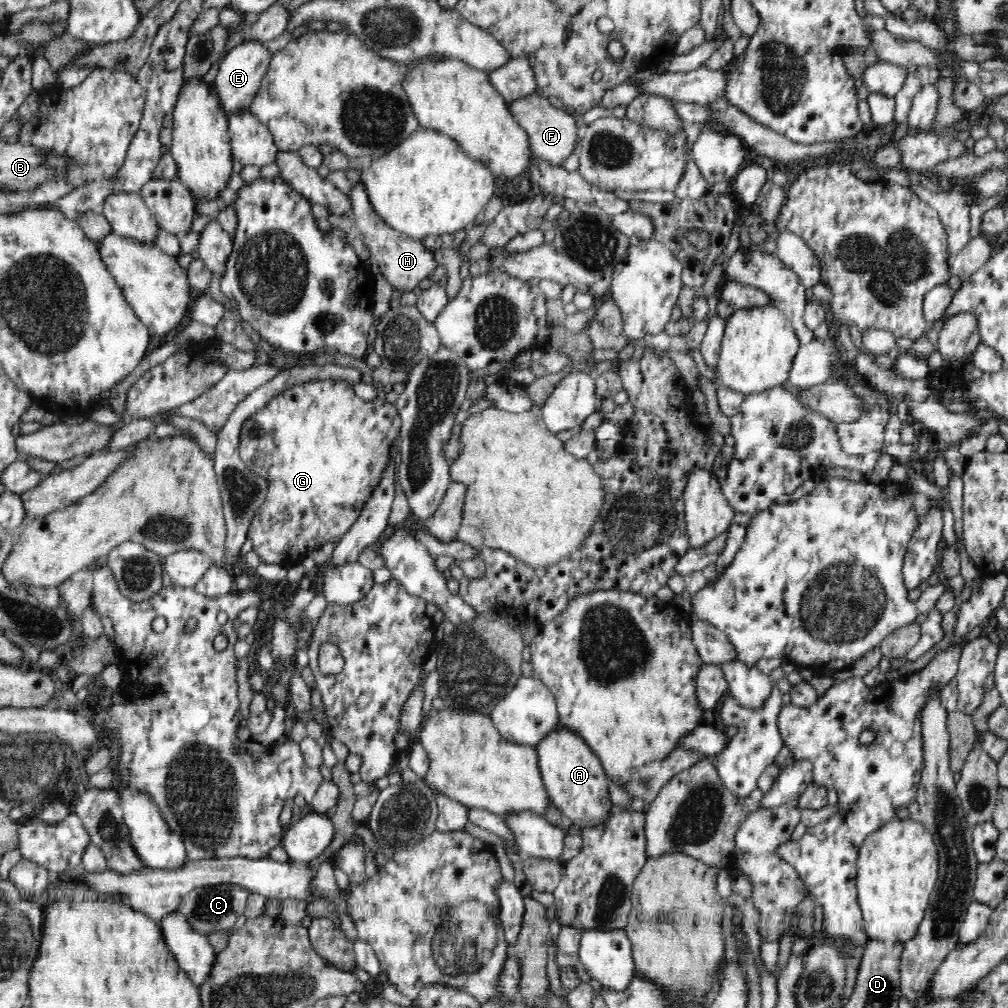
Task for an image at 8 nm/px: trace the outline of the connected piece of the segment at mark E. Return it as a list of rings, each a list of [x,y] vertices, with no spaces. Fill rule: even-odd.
[[[260,41],[240,42],[230,47],[228,54],[224,54],[212,86],[227,114],[242,112],[249,108],[251,100],[256,96],[260,82],[268,70],[271,56],[269,48]]]

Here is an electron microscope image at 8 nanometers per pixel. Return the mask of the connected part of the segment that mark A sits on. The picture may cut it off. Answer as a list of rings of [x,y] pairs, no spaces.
[[[562,725],[548,733],[535,747],[539,758],[540,776],[548,798],[578,828],[595,828],[611,816],[612,801],[608,799],[608,775],[600,760],[589,749],[580,734]]]

